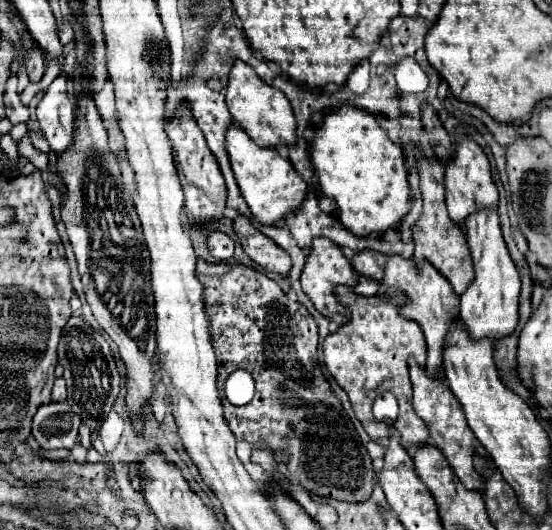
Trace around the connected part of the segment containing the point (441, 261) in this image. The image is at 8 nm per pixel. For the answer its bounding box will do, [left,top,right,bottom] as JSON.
[413,156,473,296]

